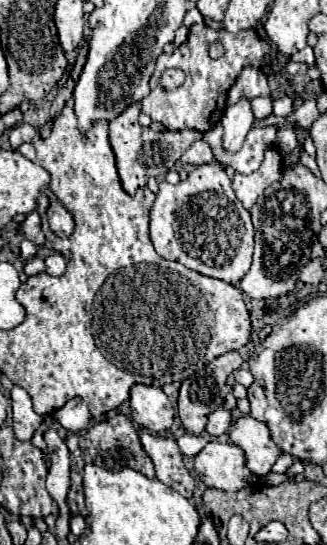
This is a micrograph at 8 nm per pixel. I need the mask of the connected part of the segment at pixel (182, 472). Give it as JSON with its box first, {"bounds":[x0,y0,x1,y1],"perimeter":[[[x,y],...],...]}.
{"bounds":[138,430,194,498],"perimeter":[[[140,430],[138,436],[146,454],[154,462],[156,478],[180,492],[182,496],[190,498],[194,490],[194,480],[182,462],[182,452],[178,450],[176,440],[152,434],[148,430]]]}

